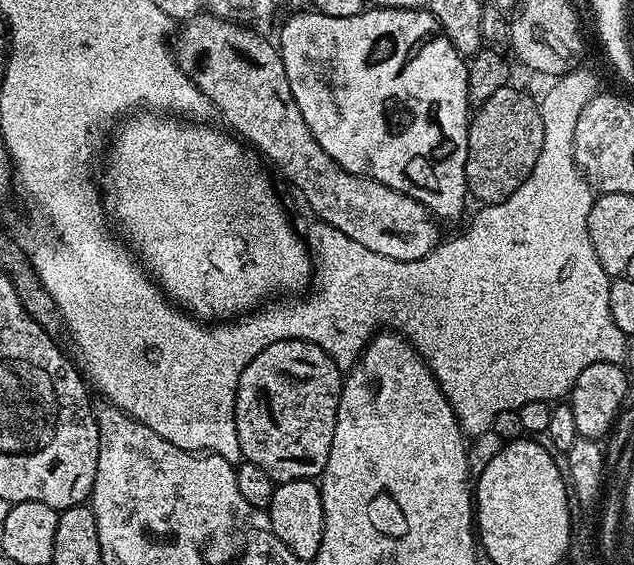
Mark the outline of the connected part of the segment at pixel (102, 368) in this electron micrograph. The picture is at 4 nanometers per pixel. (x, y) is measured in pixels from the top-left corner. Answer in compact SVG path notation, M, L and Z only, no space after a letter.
M580 66L575 71L559 77L553 83L556 85L544 97L542 95L539 97L538 103L544 127L542 154L538 154L538 162L534 162L534 170L530 170L530 178L526 178L526 182L522 182L522 186L518 186L518 190L514 190L514 194L510 194L510 198L497 204L485 204L477 207L478 210L476 217L472 220L472 225L461 236L452 236L449 240L448 237L441 239L433 252L414 262L402 262L394 258L386 258L382 254L374 254L374 250L366 250L366 246L362 246L362 242L354 242L350 238L346 238L346 234L342 234L342 230L323 222L312 222L316 224L309 226L308 236L306 232L306 243L308 251L311 252L313 261L315 261L315 287L299 298L289 299L292 300L289 304L272 302L259 310L253 310L233 319L231 322L211 324L185 312L183 308L167 299L161 292L159 284L152 279L144 265L118 240L48 240L41 244L32 244L34 255L31 268L36 277L40 279L41 286L48 291L50 298L55 302L57 313L62 317L62 324L64 320L73 342L76 343L76 352L80 355L78 364L87 383L95 391L97 388L105 396L103 399L107 403L113 404L115 408L120 408L126 415L134 417L138 422L150 426L150 430L154 430L154 434L158 434L162 438L166 438L166 442L174 442L174 446L187 452L221 456L233 466L241 463L242 460L238 446L238 430L236 429L236 391L238 382L242 378L242 370L246 370L246 366L258 353L266 350L266 346L274 346L274 342L279 340L305 340L316 344L341 370L351 370L356 367L358 357L363 353L366 342L377 335L381 329L385 328L403 336L416 349L416 355L427 363L442 394L454 410L461 432L468 438L482 435L503 412L515 413L522 406L526 406L526 402L535 400L556 402L567 397L572 391L574 382L578 382L578 374L582 374L582 370L586 370L586 366L594 366L594 362L616 364L616 350L614 350L614 346L608 344L608 334L618 330L618 328L608 328L612 280L606 274L606 270L602 270L602 262L598 262L598 254L594 254L594 246L590 242L588 233L588 215L594 199L594 189L584 179L574 158L574 126L578 126L578 114L582 114L586 102L598 92L595 74L587 72L585 68Z

